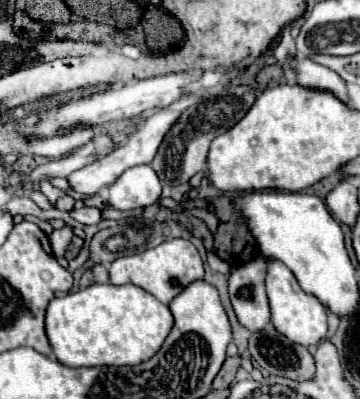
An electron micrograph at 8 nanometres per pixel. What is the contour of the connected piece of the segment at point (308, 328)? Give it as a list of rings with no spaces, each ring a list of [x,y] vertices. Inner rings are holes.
[[[265,258],[265,260],[267,260],[265,286],[267,286],[267,294],[269,294],[269,304],[271,304],[273,326],[281,334],[285,334],[291,342],[297,342],[301,346],[319,344],[327,334],[325,306],[313,294],[305,294],[301,290],[301,286],[297,284],[297,278],[293,276],[293,272],[283,262],[279,262],[275,258]]]

